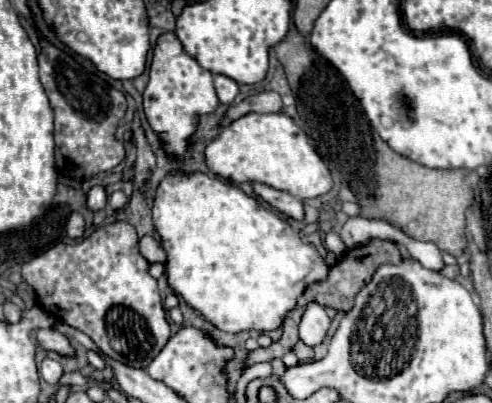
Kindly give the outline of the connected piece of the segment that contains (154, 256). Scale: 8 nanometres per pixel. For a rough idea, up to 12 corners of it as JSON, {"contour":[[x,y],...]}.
{"contour":[[143,236],[139,240],[139,252],[149,262],[165,262],[161,244]]}

